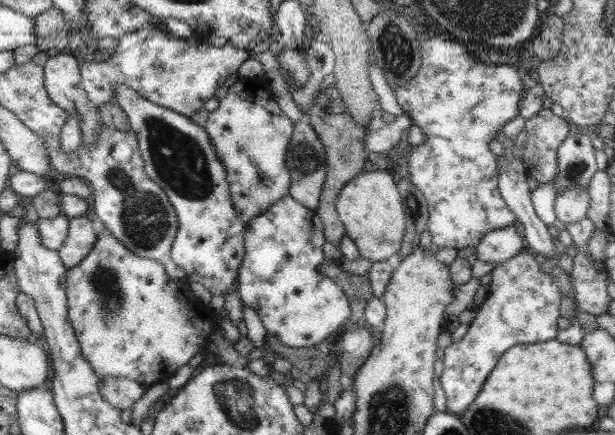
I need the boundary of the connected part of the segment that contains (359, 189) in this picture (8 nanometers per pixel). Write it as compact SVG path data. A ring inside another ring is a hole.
M364 169L343 186L337 198L336 211L347 237L355 243L361 257L371 263L394 261L405 232L405 213L392 173Z

